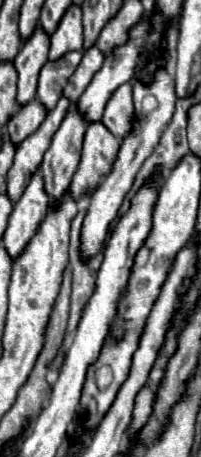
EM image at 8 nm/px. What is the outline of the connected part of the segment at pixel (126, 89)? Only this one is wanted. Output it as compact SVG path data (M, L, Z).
M124 83L120 85L110 101L106 103L102 123L116 135L124 137L124 131L128 131L128 123L132 123L132 85Z

